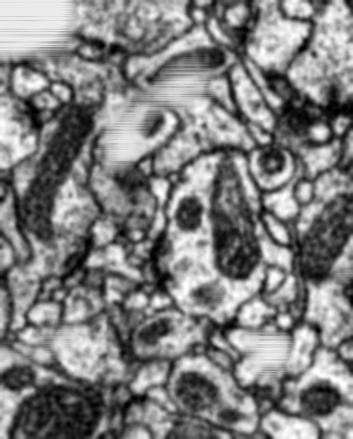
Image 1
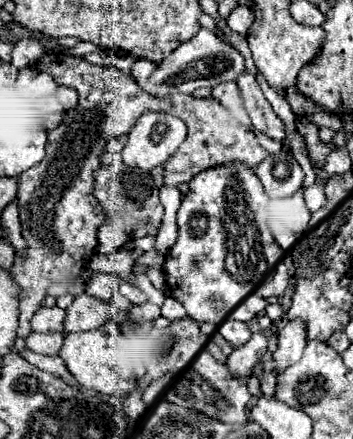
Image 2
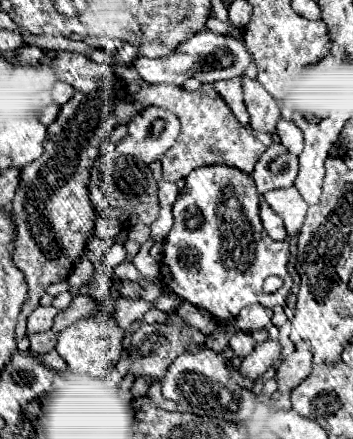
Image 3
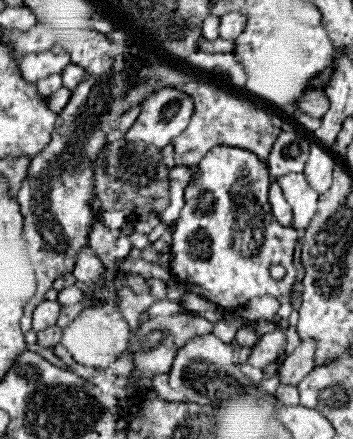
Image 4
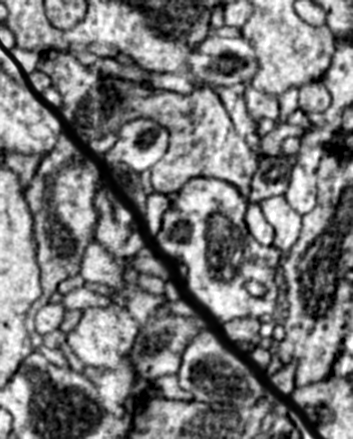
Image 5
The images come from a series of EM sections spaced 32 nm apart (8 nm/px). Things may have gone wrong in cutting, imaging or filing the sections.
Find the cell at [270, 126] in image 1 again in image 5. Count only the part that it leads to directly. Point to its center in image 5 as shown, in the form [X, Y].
[260, 106]

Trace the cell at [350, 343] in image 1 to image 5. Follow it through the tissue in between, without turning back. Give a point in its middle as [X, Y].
[346, 366]

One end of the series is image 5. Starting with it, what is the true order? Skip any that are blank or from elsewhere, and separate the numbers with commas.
5, 4, 3, 2, 1

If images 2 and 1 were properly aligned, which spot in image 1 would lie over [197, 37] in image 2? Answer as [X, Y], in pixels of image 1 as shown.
[193, 32]

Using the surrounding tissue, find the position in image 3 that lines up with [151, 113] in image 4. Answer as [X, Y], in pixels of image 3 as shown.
[140, 130]

